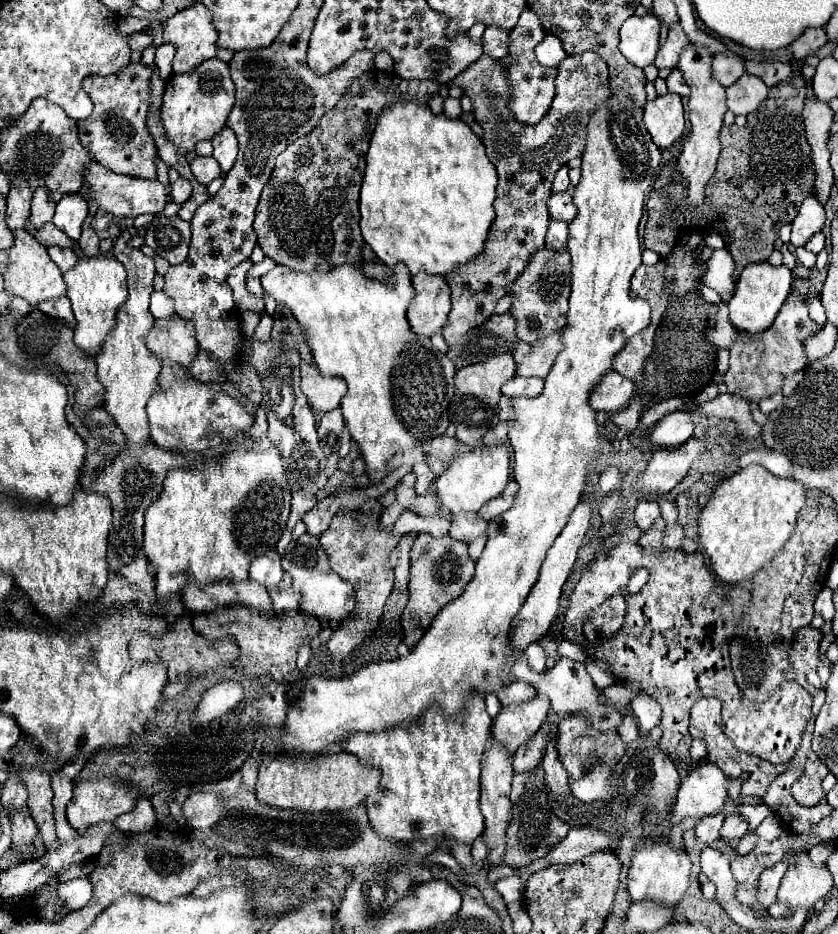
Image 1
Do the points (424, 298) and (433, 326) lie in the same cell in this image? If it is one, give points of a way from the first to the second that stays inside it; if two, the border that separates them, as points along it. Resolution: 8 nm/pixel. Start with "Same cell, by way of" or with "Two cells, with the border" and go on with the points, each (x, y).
Same cell, by way of (430, 312)

